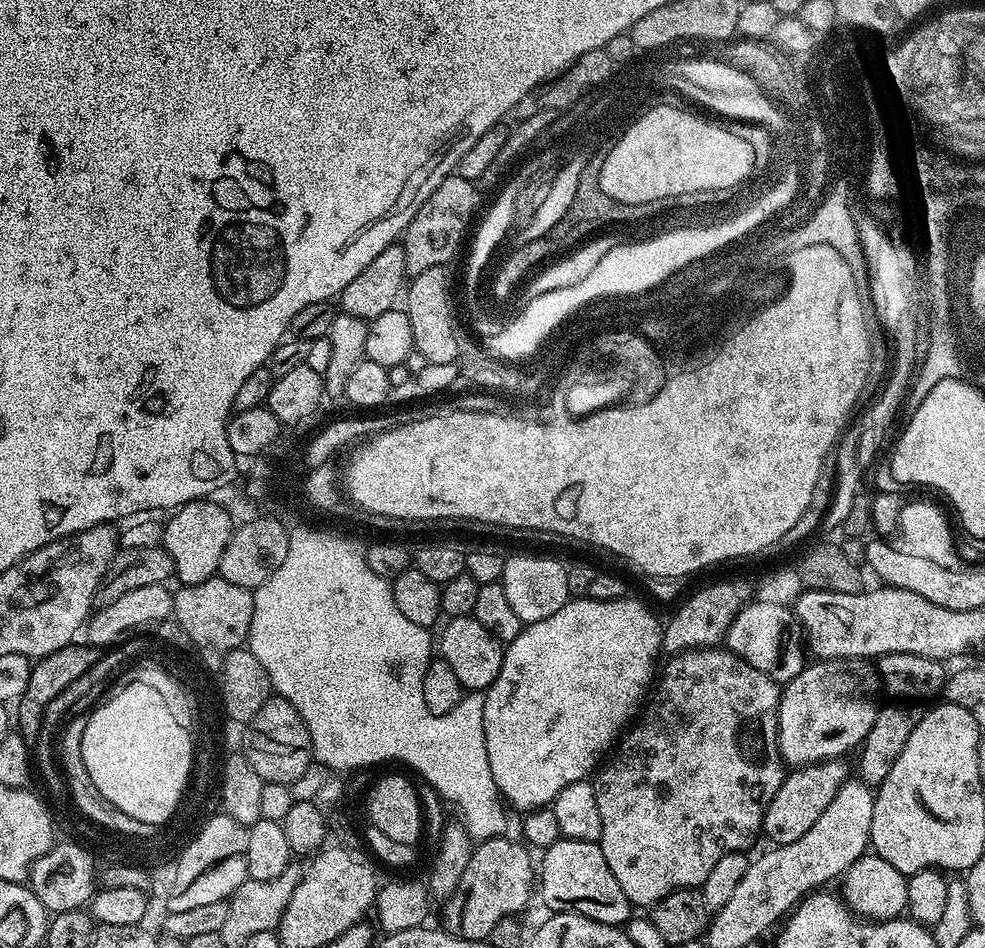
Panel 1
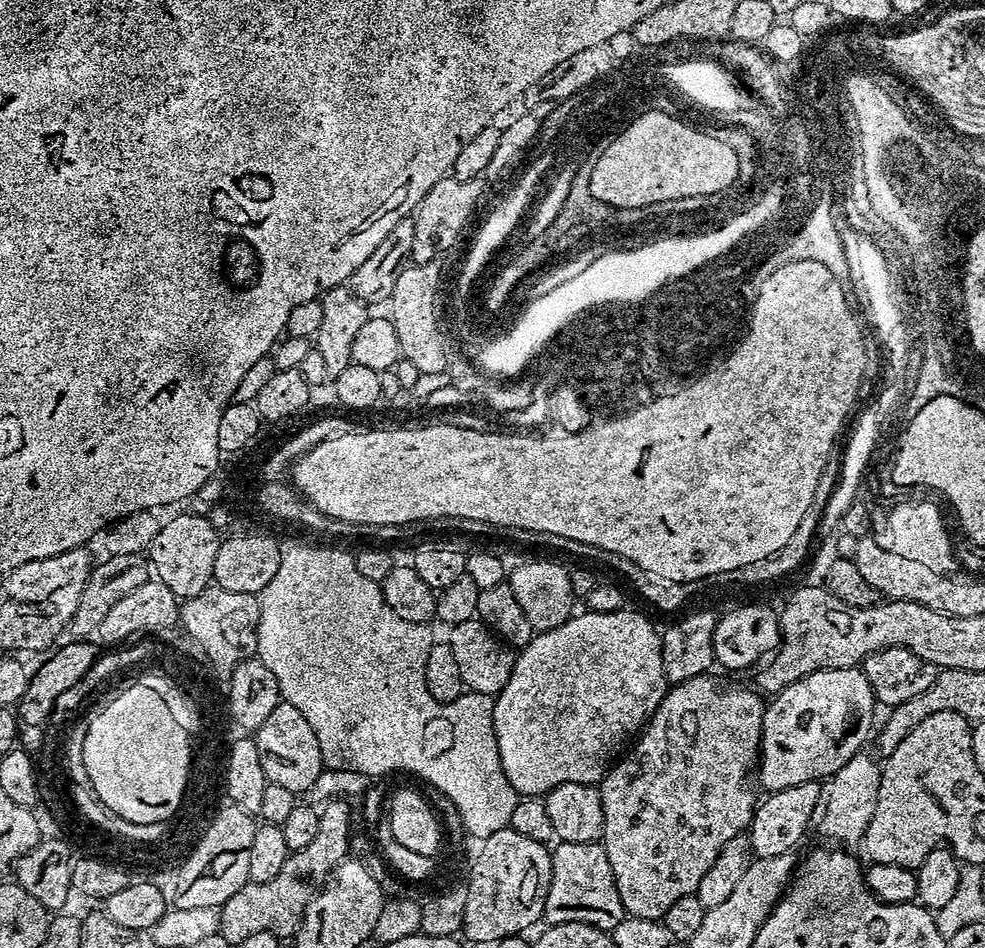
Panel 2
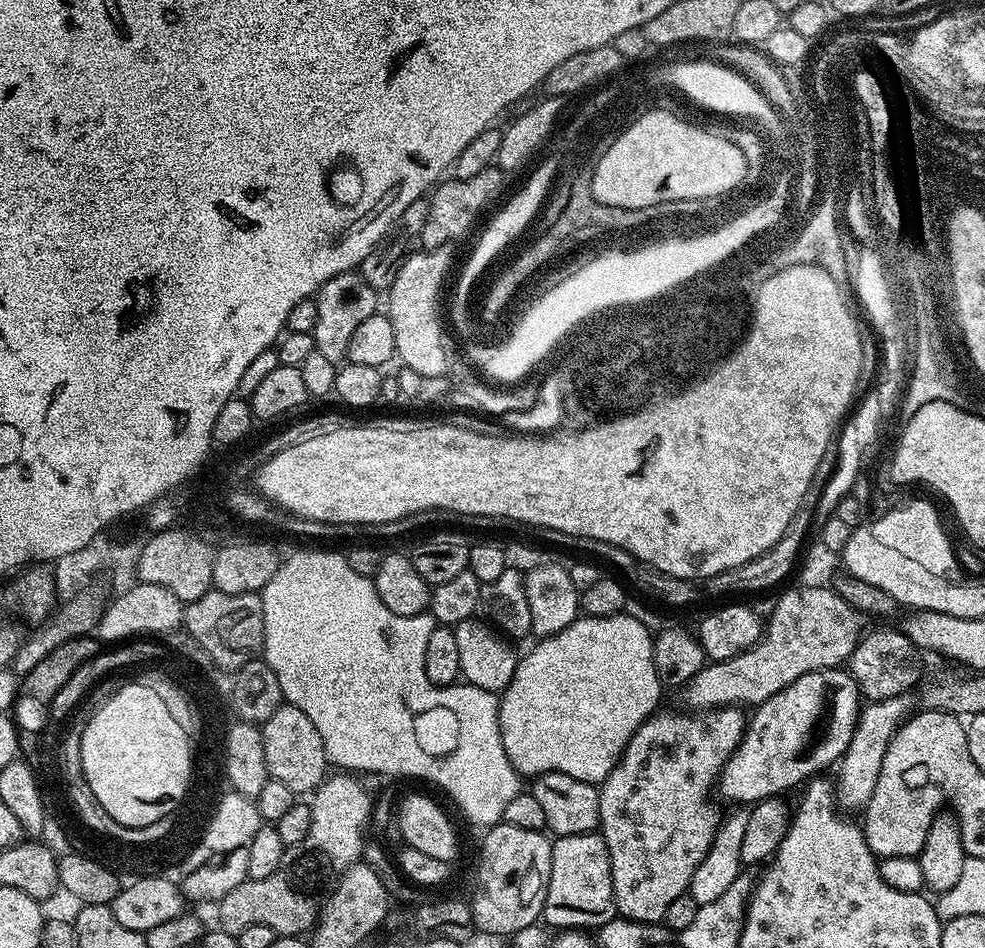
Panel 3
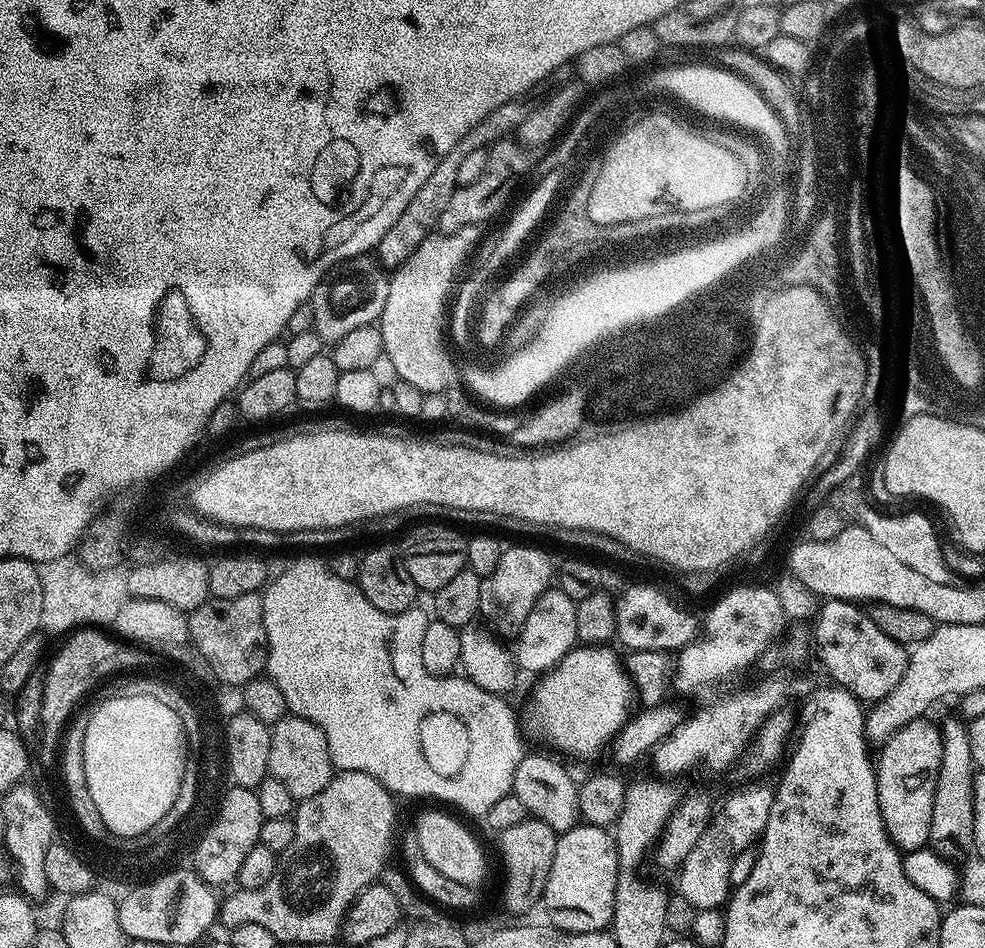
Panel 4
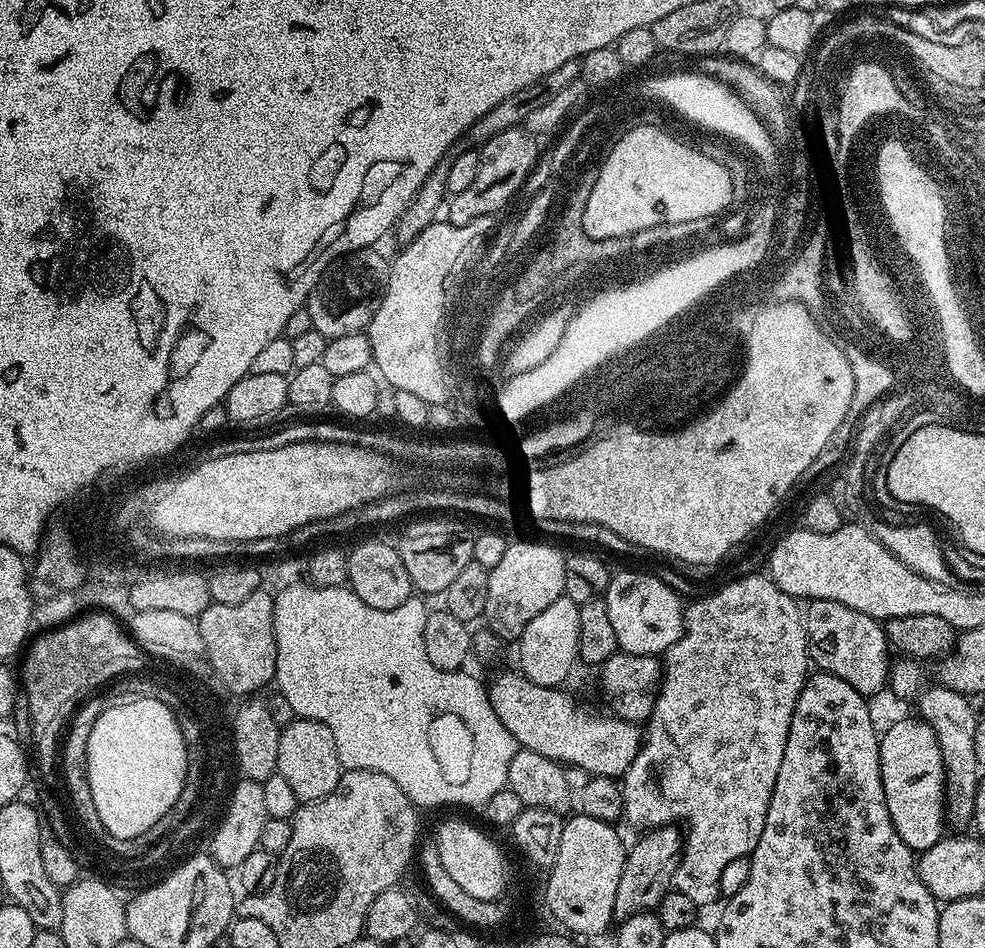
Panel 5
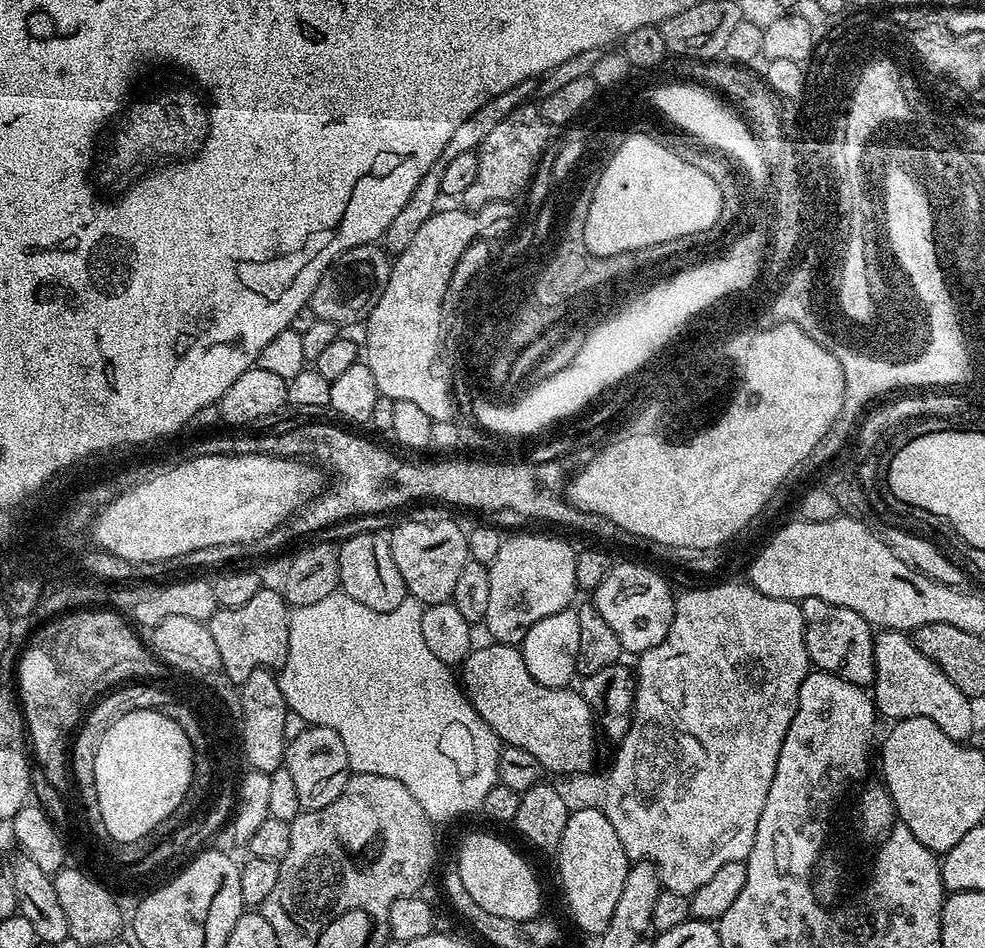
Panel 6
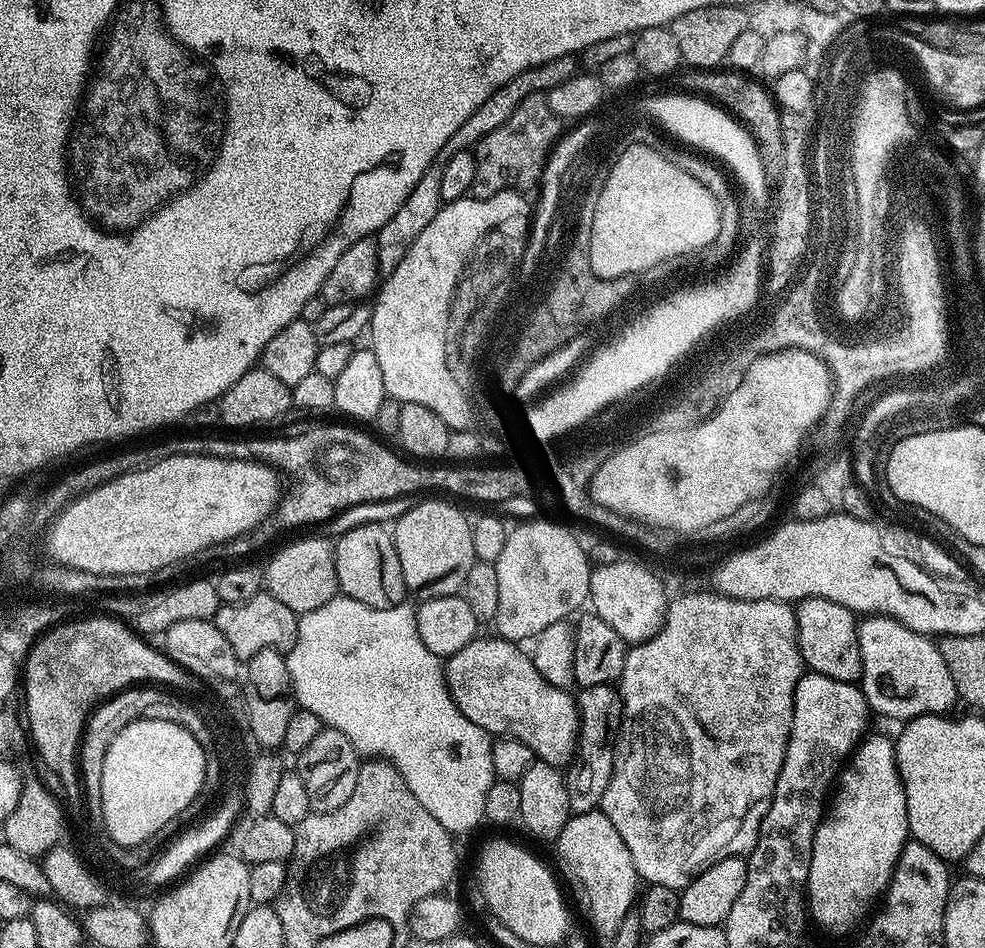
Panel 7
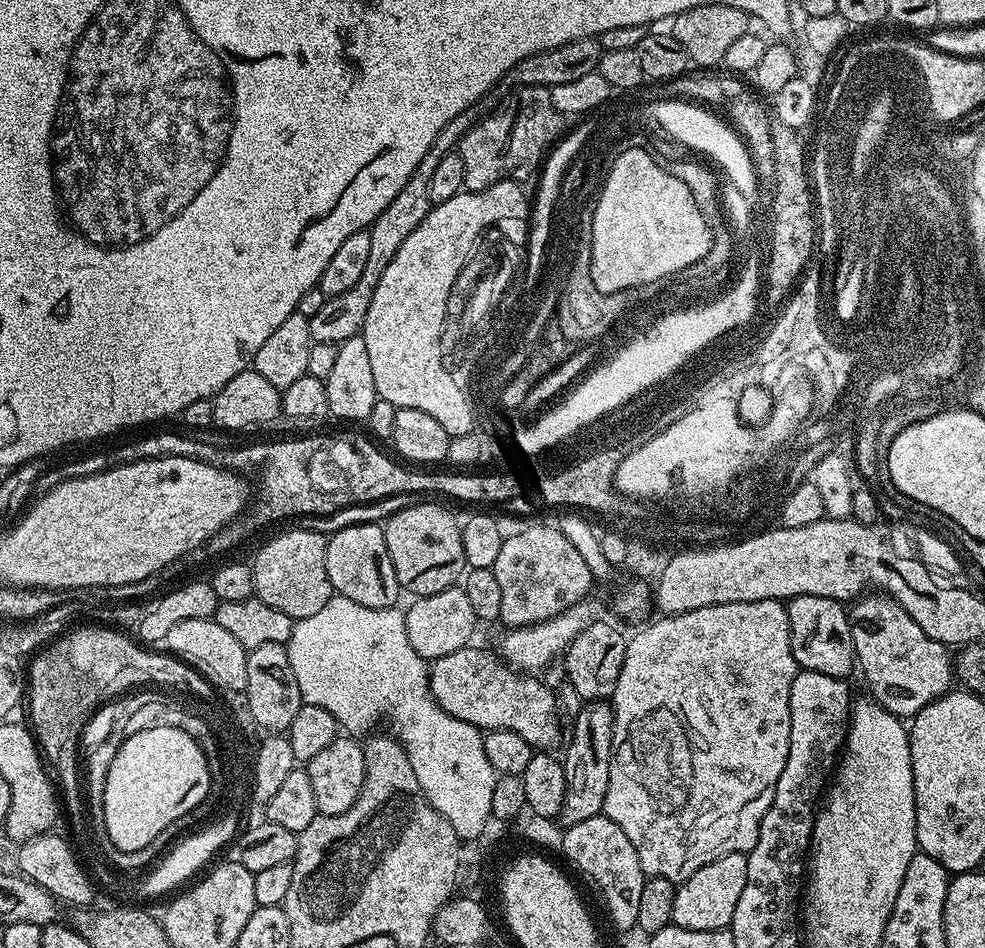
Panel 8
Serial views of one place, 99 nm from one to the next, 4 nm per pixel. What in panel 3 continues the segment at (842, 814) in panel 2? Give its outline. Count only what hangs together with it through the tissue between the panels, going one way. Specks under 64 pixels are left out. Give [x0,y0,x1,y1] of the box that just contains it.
[834,694,913,810]

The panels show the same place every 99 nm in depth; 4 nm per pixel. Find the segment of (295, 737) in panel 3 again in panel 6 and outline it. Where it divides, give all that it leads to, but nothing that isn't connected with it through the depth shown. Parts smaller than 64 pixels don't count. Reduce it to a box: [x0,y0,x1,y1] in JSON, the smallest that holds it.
[282,726,350,812]

